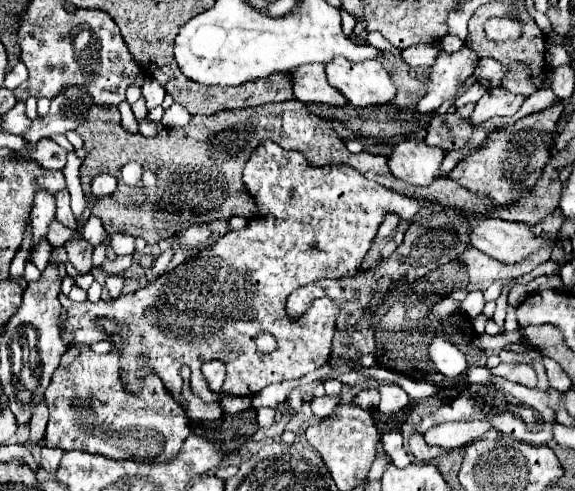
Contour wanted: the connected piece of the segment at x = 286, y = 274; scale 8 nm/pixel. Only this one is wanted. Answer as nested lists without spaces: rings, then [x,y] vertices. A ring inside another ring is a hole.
[[[262,140],[262,144],[252,150],[242,172],[242,182],[252,200],[256,200],[256,216],[248,220],[246,228],[224,234],[214,244],[202,248],[198,254],[176,266],[172,272],[162,274],[152,284],[134,294],[120,296],[108,302],[100,300],[96,304],[88,300],[72,302],[64,294],[58,296],[60,304],[68,310],[68,324],[66,332],[62,334],[62,340],[72,344],[76,330],[78,344],[110,340],[120,352],[120,368],[126,392],[138,394],[142,388],[142,380],[150,370],[162,380],[174,400],[180,406],[186,406],[186,400],[182,400],[180,396],[180,366],[188,364],[192,370],[192,392],[204,402],[220,402],[220,396],[212,394],[202,378],[200,366],[206,360],[222,360],[226,364],[226,380],[222,386],[222,394],[232,396],[254,396],[268,384],[296,380],[320,368],[330,358],[338,304],[332,298],[320,298],[318,302],[312,302],[310,310],[300,320],[290,320],[284,314],[286,298],[292,290],[312,284],[316,280],[354,276],[356,270],[360,270],[370,242],[376,236],[378,226],[384,222],[386,214],[396,214],[400,220],[412,220],[420,210],[420,204],[416,200],[396,194],[388,188],[380,188],[348,164],[314,166],[300,152],[284,150],[272,140]],[[262,332],[272,334],[276,338],[274,352],[260,354],[256,350],[254,342]],[[138,358],[146,358],[148,364],[138,364]]]

